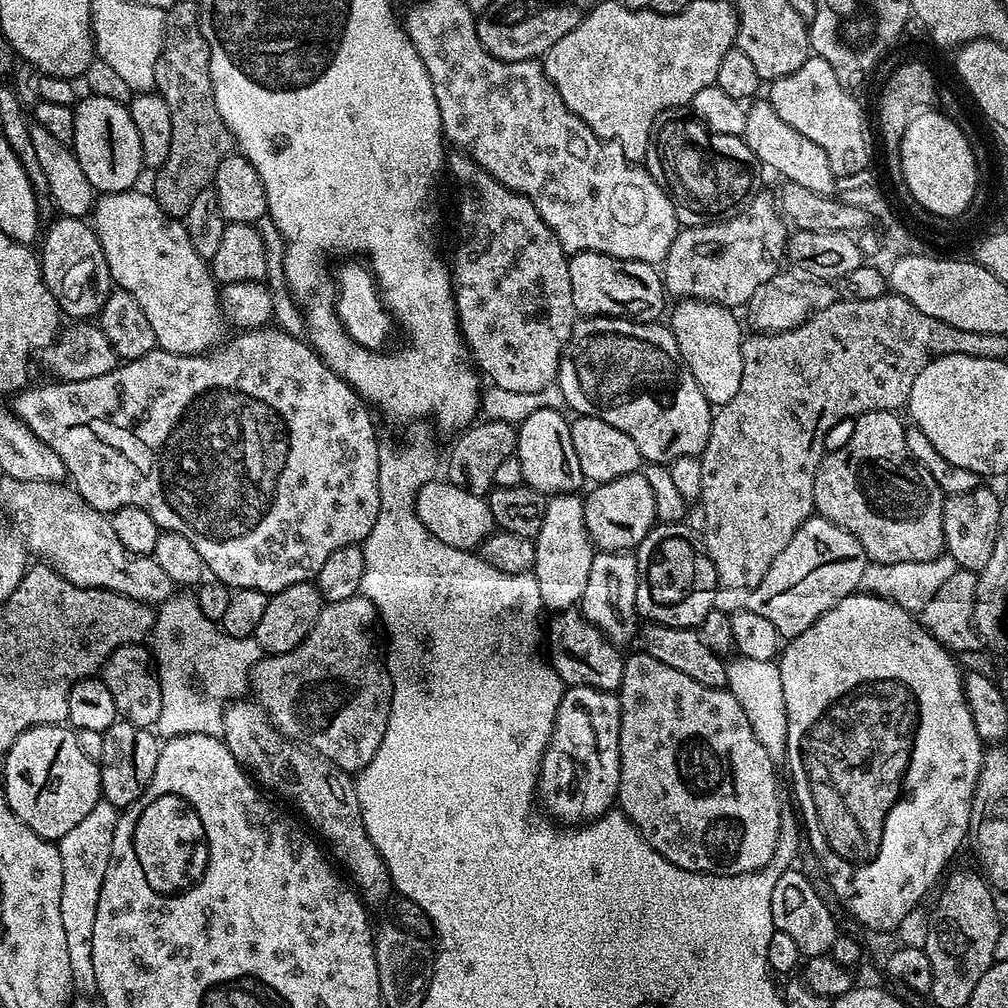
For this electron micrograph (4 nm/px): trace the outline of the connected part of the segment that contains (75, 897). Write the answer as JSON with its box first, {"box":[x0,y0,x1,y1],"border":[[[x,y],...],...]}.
{"box":[58,799,118,995],"border":[[[101,799],[58,842],[62,854],[62,930],[66,930],[66,954],[70,958],[70,974],[72,987],[82,995],[93,995],[96,992],[94,978],[94,950],[92,935],[94,934],[94,918],[98,914],[98,898],[102,894],[102,882],[106,878],[106,866],[110,862],[110,850],[114,842],[116,817],[118,810],[109,800]]]}

